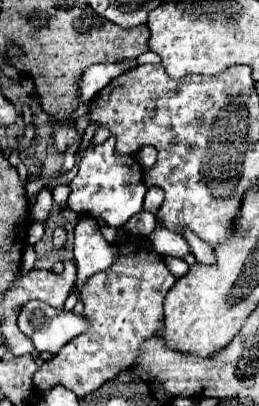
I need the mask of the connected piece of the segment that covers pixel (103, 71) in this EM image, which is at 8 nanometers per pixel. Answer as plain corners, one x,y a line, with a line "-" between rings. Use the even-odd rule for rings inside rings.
125,60
125,62
119,62
119,64
95,64
95,66
89,66
85,72
83,72
83,80
79,84
79,94
81,94
81,100
87,102
91,100
97,92
101,92
115,76
119,76
121,72
129,70
137,66
135,60

